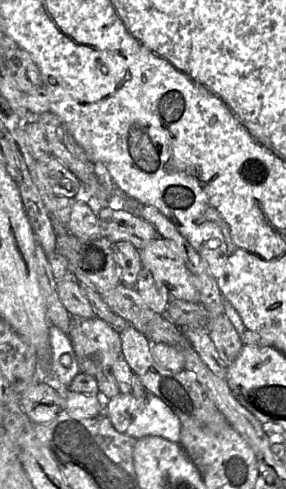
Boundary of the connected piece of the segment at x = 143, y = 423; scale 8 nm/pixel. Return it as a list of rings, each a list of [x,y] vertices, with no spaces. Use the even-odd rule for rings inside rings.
[[[146,393],[143,410],[133,419],[125,434],[135,439],[159,436],[178,443],[182,424],[171,408],[153,394]]]

